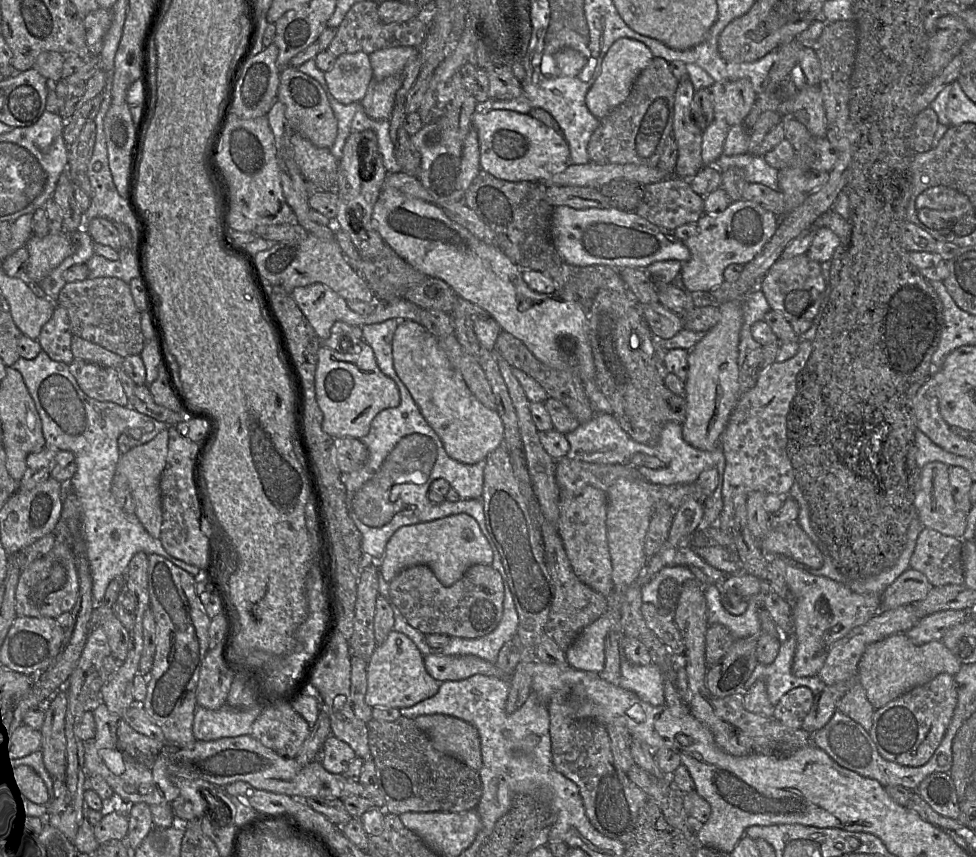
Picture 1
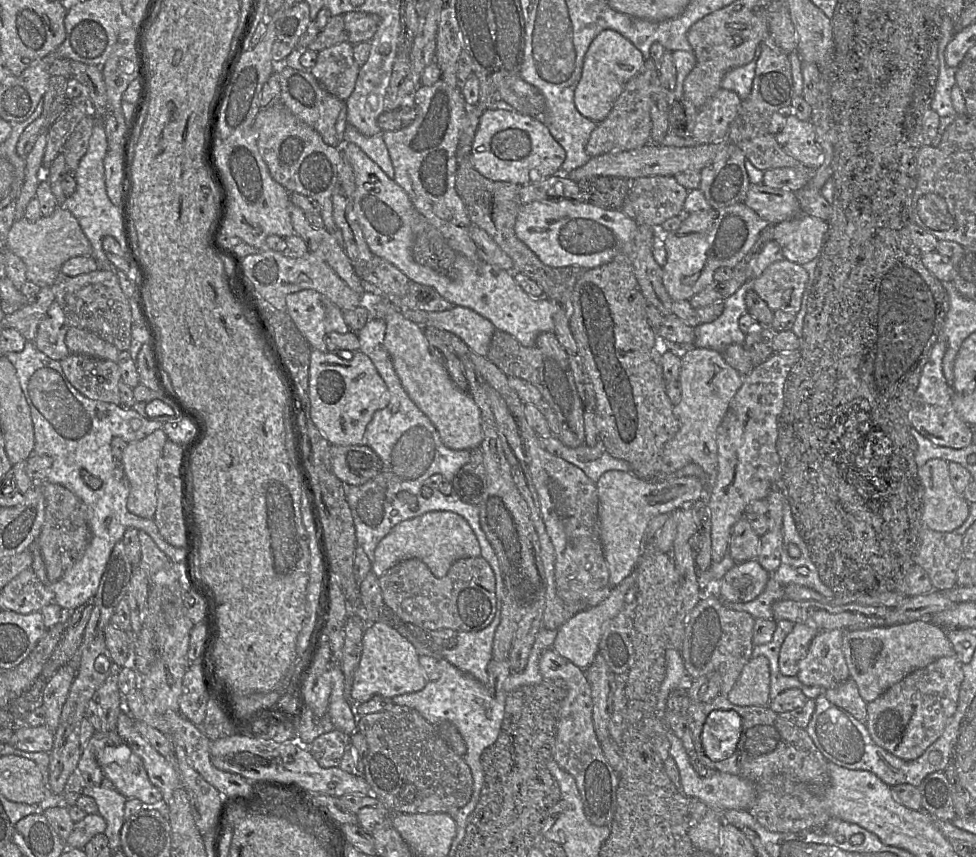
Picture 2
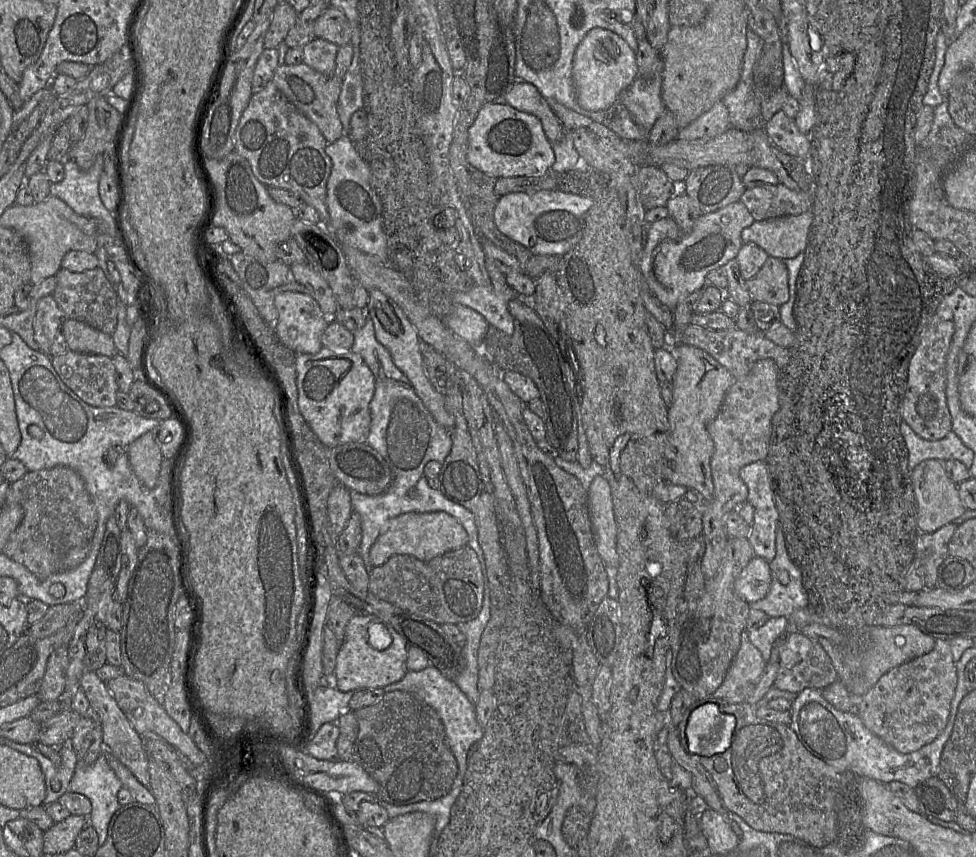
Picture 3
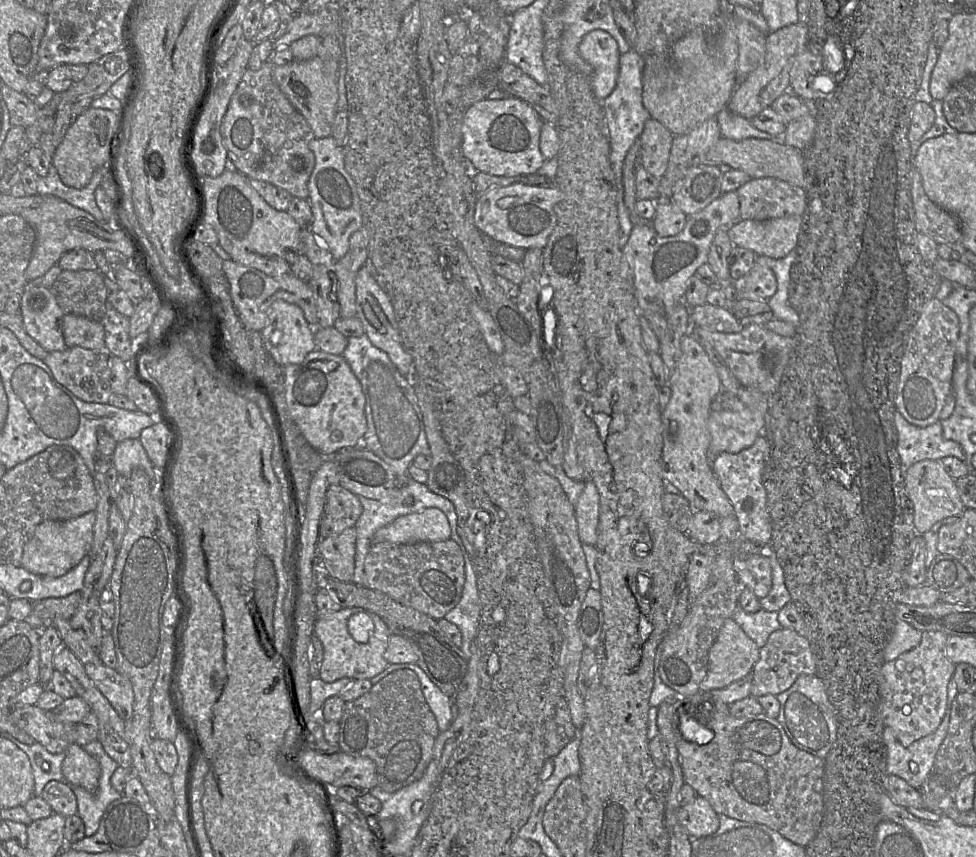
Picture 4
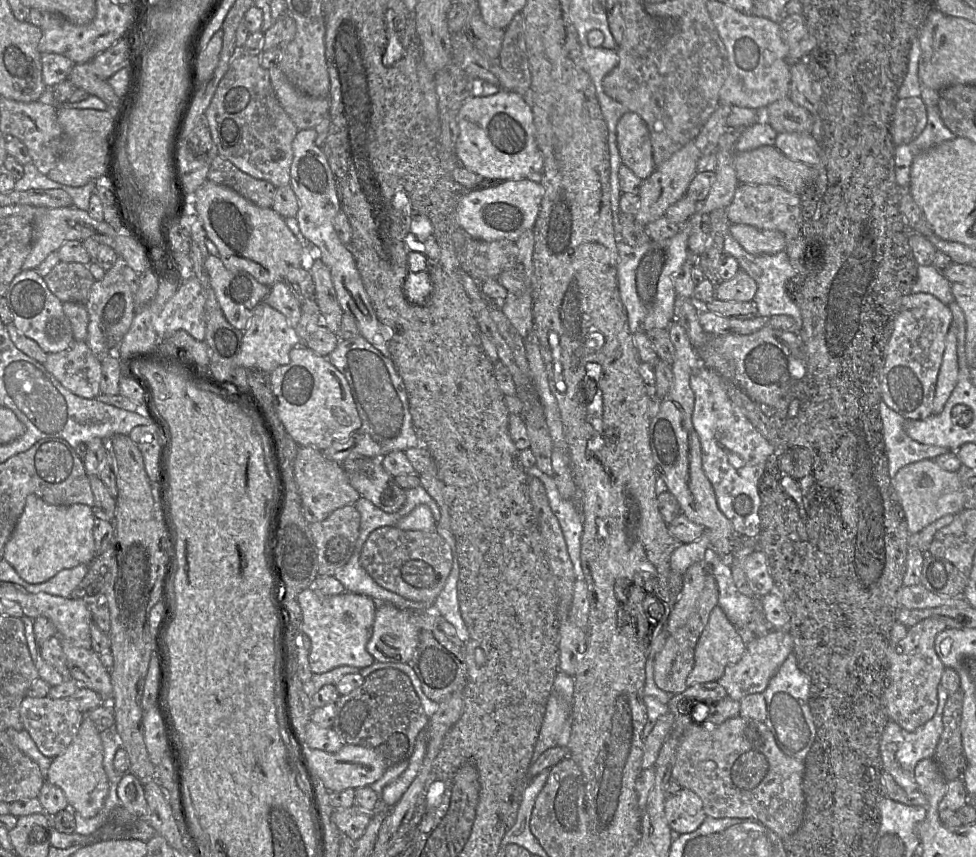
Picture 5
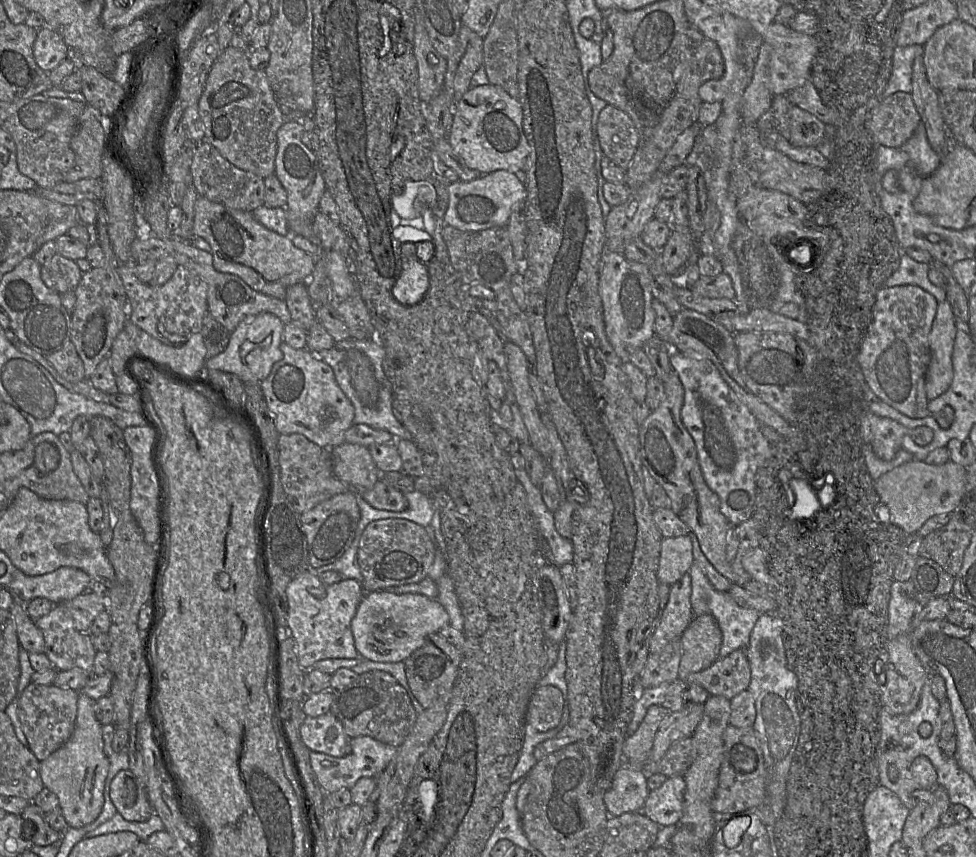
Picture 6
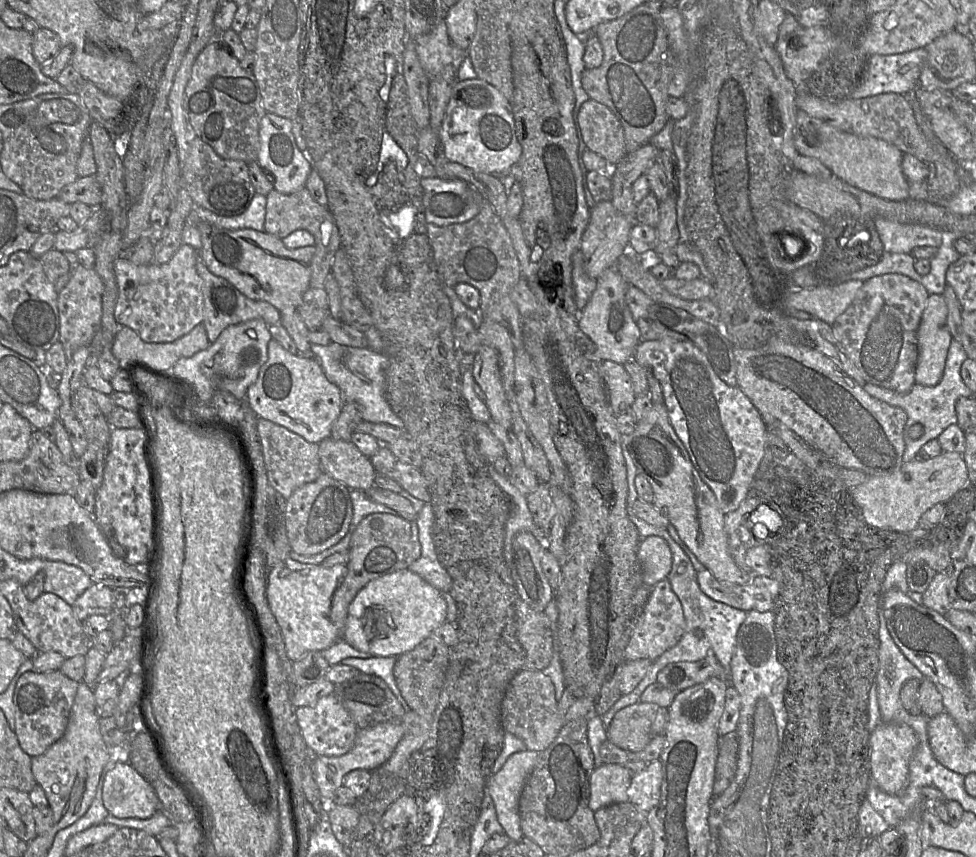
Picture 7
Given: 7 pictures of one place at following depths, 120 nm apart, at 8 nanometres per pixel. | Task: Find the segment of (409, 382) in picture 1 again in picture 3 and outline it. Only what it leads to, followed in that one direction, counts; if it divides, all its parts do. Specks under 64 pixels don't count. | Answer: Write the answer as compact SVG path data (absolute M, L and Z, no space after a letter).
M373 289L368 291L368 302L365 307L367 317L372 320L377 341L390 353L395 366L407 377L418 397L429 410L436 423L448 430L452 429L455 419L446 409L444 396L436 391L429 381L423 366L421 353L422 341L417 330L407 318L401 307L381 291Z

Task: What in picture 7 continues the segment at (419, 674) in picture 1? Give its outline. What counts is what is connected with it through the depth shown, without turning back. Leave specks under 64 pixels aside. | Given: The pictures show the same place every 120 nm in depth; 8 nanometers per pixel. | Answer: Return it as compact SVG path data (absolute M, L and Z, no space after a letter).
M291 558L275 566L268 575L266 598L281 628L287 657L295 662L314 651L324 651L339 640L330 620L332 597L347 574L345 564L323 567Z

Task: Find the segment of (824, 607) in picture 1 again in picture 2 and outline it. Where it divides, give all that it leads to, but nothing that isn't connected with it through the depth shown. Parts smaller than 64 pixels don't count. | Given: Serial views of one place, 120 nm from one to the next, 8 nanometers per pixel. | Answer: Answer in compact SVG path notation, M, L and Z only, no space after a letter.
M794 624L779 652L779 671L785 677L795 677L799 662L806 656L814 637L820 631L804 624Z

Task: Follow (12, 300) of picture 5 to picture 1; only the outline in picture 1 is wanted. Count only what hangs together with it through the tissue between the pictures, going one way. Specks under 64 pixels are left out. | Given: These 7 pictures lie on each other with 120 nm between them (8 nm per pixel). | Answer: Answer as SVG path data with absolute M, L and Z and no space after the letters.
M56 305L52 317L40 331L38 342L42 350L54 361L70 365L74 360L71 351L73 333L67 310Z

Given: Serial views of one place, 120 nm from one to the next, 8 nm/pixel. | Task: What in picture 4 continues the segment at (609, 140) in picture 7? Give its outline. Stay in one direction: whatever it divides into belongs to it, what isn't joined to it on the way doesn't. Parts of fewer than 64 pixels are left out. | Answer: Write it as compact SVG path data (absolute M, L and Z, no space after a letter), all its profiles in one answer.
M649 119L638 138L641 166L652 176L660 178L668 167L674 136L660 122Z

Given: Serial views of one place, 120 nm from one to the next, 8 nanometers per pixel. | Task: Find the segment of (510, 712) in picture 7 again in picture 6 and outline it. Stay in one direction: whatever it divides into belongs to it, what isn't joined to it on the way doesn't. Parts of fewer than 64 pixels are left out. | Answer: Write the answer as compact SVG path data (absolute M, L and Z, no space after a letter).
M538 685L530 698L525 720L526 725L539 732L547 732L559 724L564 699L558 688Z

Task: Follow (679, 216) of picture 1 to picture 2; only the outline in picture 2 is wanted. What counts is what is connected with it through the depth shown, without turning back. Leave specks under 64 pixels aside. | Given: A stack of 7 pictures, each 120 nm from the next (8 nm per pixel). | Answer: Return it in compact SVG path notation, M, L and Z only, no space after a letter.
M648 176L631 182L622 211L638 225L660 227L666 220L683 214L689 191L674 176Z

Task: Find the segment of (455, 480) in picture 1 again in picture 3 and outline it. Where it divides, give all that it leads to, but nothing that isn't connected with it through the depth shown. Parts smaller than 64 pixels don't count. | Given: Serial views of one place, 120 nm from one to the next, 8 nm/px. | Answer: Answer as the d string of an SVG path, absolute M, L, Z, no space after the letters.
M367 318L365 325L353 334L351 351L362 357L375 378L375 393L370 404L371 423L364 442L381 455L393 476L392 484L382 494L369 496L349 491L353 510L360 516L361 542L358 554L366 570L372 570L370 549L384 525L399 515L423 512L446 512L456 518L467 532L467 546L476 552L483 566L483 553L478 543L473 514L430 487L423 477L429 461L442 463L449 455L452 448L449 430L436 423L407 377L393 363L389 351L377 341L372 320Z

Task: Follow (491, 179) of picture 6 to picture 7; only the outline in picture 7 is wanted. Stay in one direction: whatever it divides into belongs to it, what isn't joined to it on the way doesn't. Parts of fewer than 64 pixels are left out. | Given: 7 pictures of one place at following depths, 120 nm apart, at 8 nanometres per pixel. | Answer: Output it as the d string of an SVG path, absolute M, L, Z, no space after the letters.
M421 178L420 209L427 224L448 226L474 218L483 198L477 196L467 183L458 179Z

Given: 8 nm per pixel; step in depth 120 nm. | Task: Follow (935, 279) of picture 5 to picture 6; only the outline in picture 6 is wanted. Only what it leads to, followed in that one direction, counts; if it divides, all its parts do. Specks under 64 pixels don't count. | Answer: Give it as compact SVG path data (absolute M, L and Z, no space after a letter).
M904 252L898 269L885 282L885 286L915 285L931 293L939 302L947 301L946 290L933 284L928 277L930 265L917 262Z

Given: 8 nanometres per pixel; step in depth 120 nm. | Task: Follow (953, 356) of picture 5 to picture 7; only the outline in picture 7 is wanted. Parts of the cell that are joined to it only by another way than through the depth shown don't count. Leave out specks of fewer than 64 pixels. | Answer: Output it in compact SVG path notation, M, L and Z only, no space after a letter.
M930 294L917 332L919 356L915 380L918 384L935 386L943 377L947 355L953 339L947 325L947 313L943 294Z

